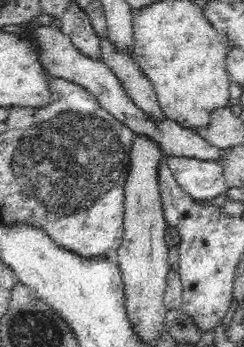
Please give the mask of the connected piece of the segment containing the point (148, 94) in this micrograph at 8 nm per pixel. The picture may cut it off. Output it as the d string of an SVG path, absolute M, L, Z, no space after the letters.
M108 32L101 38L102 62L106 64L123 84L123 88L130 96L136 107L140 107L147 116L155 122L166 120L158 103L156 92L149 79L146 79L142 69L136 65L133 53L120 53L108 41Z

